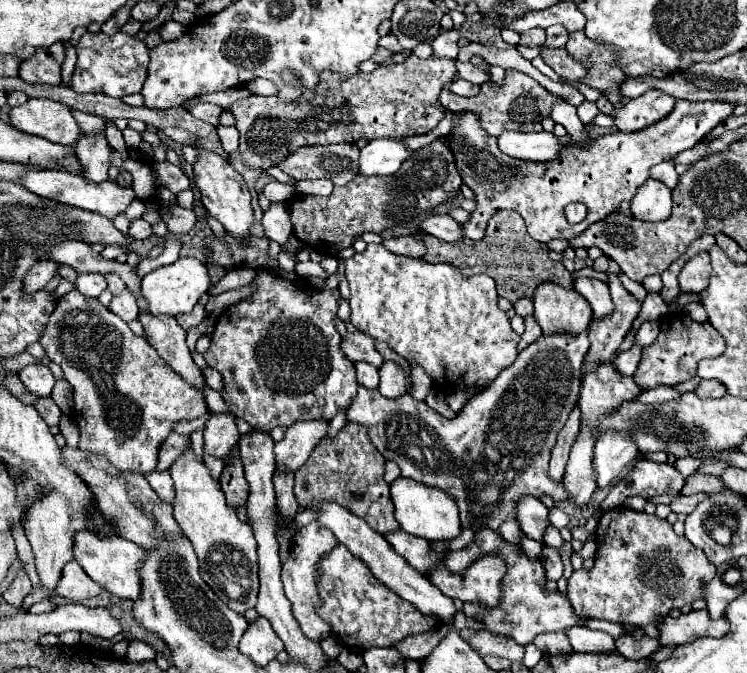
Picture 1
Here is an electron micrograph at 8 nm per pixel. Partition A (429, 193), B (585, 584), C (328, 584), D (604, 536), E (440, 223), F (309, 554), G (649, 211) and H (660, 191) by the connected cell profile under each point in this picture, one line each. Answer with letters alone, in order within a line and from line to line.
A
B D
C
E
F
G H

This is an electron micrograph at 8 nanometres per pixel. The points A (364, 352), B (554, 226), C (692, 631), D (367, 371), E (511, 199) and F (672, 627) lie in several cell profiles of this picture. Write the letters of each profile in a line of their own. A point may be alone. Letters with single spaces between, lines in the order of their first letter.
A
B E
C F
D

